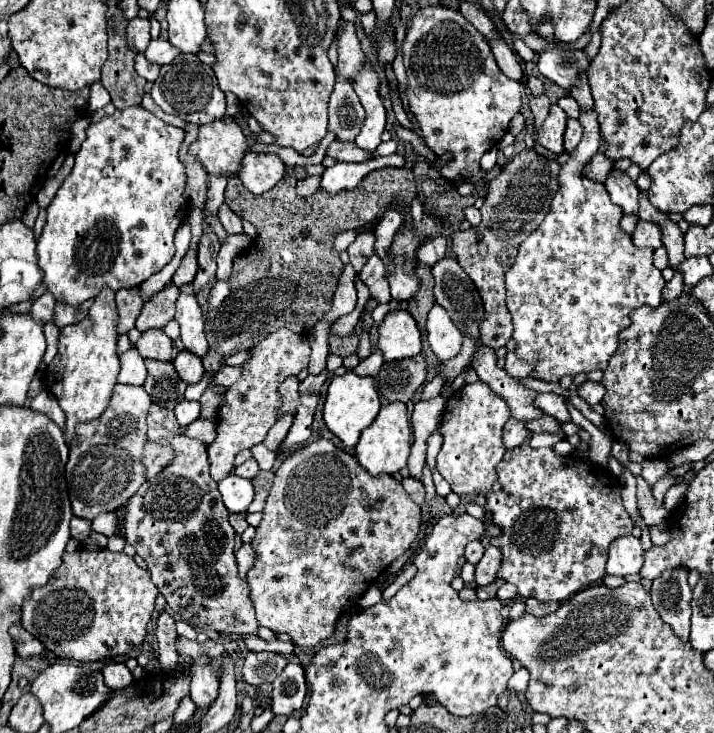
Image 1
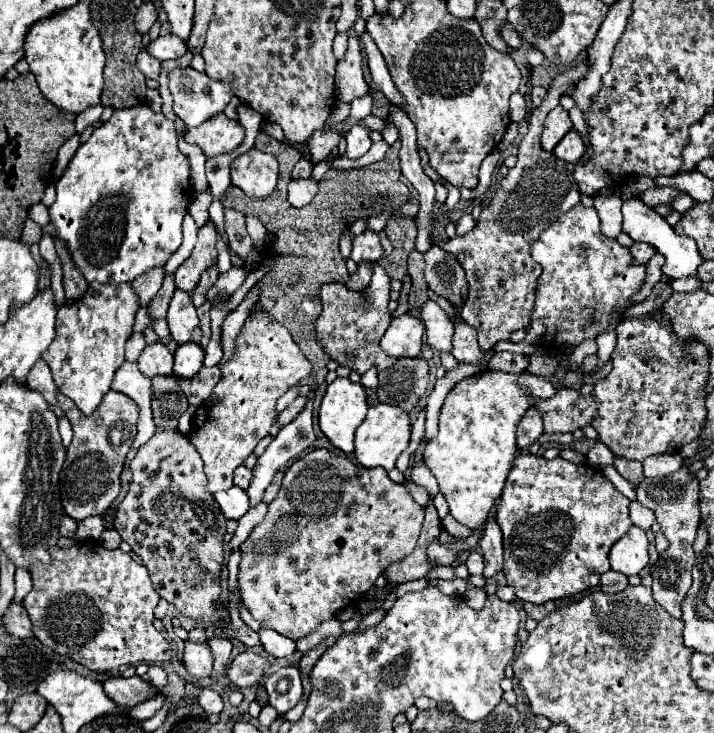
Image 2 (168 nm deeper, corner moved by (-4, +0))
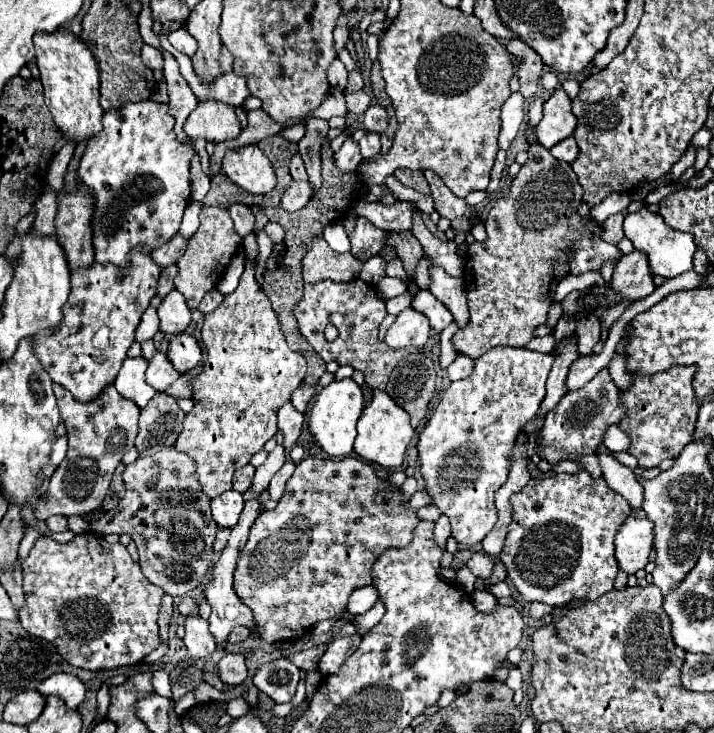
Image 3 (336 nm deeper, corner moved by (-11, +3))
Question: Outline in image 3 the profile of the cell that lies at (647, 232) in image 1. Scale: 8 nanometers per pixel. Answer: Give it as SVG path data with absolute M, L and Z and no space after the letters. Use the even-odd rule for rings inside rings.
M633 250L631 254L623 256L613 272L611 286L629 300L641 300L655 290L653 276L649 270L647 254Z

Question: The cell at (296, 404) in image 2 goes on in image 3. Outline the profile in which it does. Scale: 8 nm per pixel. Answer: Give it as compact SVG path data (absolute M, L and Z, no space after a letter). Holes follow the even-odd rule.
M299 386L299 390L295 390L295 394L291 396L291 402L297 408L297 412L303 414L307 410L313 394L315 394L315 388L311 388L311 386Z

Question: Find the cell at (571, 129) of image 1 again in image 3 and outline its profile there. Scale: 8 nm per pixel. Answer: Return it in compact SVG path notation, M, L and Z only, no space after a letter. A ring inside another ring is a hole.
M573 136L565 138L563 142L559 142L555 148L551 148L551 154L557 158L557 160L565 160L565 162L575 162L577 154L579 154L579 146L575 142Z

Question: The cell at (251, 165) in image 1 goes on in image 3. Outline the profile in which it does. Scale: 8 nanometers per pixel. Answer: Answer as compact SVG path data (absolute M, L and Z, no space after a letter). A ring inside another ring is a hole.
M259 146L227 150L223 158L223 172L251 194L267 194L277 184L273 166Z

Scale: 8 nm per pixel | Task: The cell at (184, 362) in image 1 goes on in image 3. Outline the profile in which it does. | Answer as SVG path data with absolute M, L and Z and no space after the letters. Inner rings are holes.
M179 334L171 340L167 356L171 356L171 362L175 366L175 370L179 370L181 374L197 368L201 364L201 346L199 342L189 336L189 334Z

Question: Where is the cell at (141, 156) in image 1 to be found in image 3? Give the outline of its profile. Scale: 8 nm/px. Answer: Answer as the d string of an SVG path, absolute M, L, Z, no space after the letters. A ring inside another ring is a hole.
M145 100L127 104L119 110L109 110L103 116L103 130L93 136L87 144L85 154L81 156L77 168L77 180L83 188L93 194L93 248L95 262L99 264L115 264L119 268L129 266L129 252L137 246L143 248L145 254L165 246L181 226L183 210L189 204L189 162L193 158L193 146L181 144L173 132L175 118L169 114L167 104Z

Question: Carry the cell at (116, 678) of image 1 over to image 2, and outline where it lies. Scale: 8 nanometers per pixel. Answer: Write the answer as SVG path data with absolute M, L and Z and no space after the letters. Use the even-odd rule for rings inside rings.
M112 677L104 683L104 693L108 693L108 697L112 697L112 701L116 701L118 705L124 705L128 711L152 699L148 697L148 683L142 681L140 677L130 677L130 679Z

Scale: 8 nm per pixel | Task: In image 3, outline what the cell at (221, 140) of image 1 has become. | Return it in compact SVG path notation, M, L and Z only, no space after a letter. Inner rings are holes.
M203 102L189 114L183 130L189 138L203 138L217 144L237 138L241 124L231 106L223 106L223 102Z

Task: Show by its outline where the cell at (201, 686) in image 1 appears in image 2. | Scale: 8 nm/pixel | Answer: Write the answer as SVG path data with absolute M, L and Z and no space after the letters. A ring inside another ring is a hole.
M186 639L184 641L182 663L184 663L188 673L192 673L192 675L196 675L200 679L200 677L208 677L212 673L214 659L212 659L210 647L206 643L198 643L198 641Z

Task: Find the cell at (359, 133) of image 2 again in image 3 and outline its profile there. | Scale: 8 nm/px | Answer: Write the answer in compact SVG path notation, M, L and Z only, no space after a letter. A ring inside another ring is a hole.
M349 134L347 140L343 142L341 150L335 152L335 164L341 172L349 172L349 170L355 170L359 166L359 162L363 160L361 156L361 150L359 150L359 144L353 140L353 136Z

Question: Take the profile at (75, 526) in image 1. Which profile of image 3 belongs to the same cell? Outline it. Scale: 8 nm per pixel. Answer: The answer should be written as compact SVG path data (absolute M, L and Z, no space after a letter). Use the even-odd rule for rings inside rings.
M51 516L51 518L47 518L47 526L49 526L51 532L65 532L65 530L69 530L69 524L67 524L65 516Z

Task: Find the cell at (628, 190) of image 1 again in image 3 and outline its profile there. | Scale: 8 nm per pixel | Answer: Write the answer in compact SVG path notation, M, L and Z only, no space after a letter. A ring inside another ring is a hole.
M645 206L637 212L631 212L625 216L625 236L633 242L633 246L641 252L645 252L649 256L649 266L651 266L651 274L659 274L663 278L675 278L683 272L693 270L693 256L697 252L695 240L689 232L679 232L679 230L671 230L671 226L667 226L661 218L661 214L649 212Z

